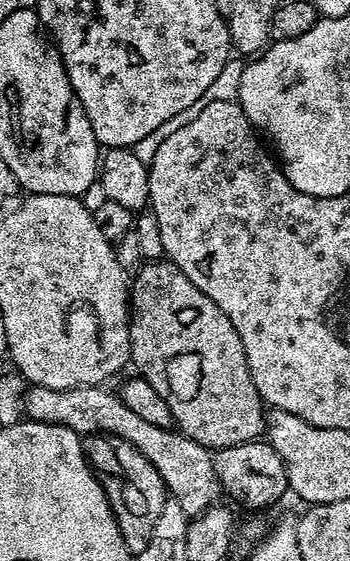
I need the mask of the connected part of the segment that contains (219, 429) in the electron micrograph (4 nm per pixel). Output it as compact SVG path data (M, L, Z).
M165 258L143 262L137 268L136 274L138 276L135 279L133 276L128 287L130 293L130 363L138 370L135 372L141 378L146 379L148 385L152 385L152 389L156 389L159 397L166 400L177 430L207 449L231 447L232 445L261 440L266 430L268 411L252 381L252 373L248 369L248 361L244 357L244 345L240 345L240 333L236 333L236 329L232 329L232 321L228 321L228 317L224 317L220 305L216 305L216 301L212 301L212 297L200 293L200 289L196 289L196 285L192 285L192 281L188 281L188 277L183 271L175 263L171 263Z

